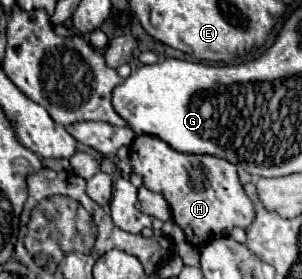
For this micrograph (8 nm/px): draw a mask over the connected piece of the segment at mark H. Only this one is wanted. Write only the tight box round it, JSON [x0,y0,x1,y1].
[130,135,254,247]

